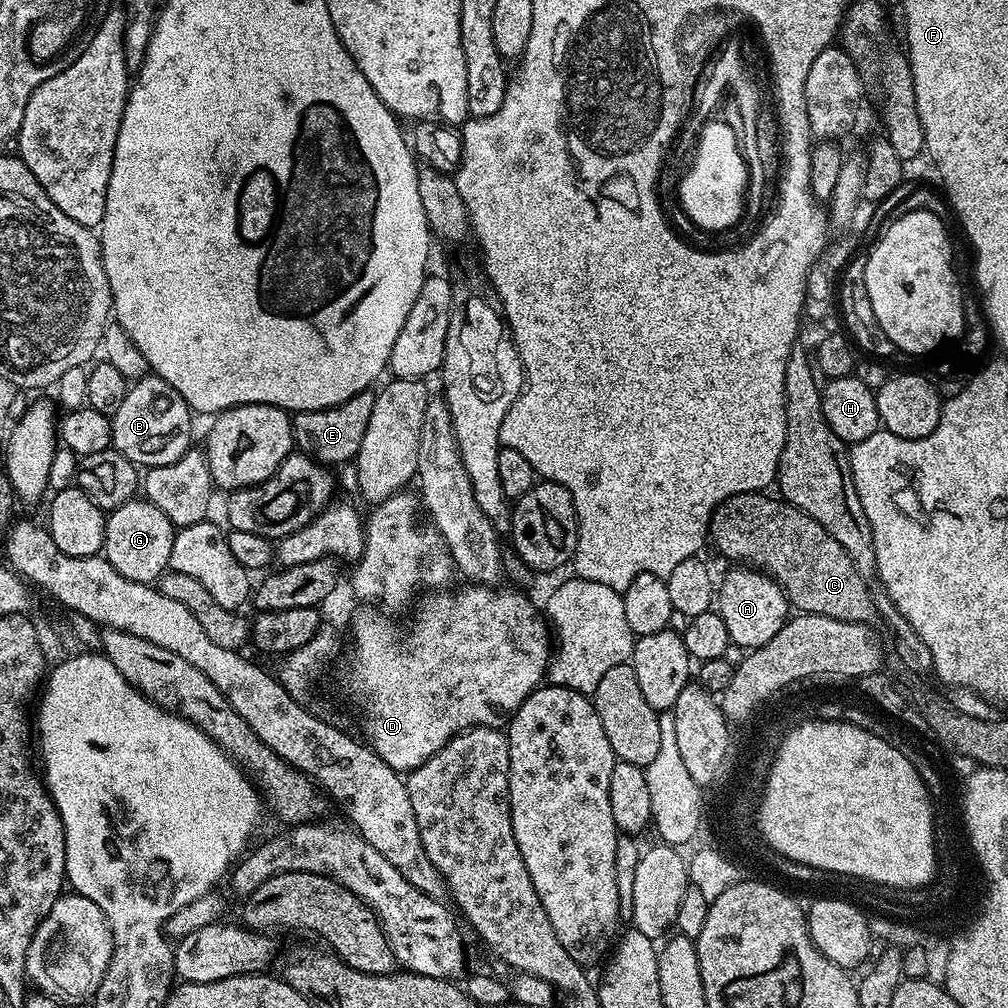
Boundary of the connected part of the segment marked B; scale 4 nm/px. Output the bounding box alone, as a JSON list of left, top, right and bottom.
[111,374,194,470]

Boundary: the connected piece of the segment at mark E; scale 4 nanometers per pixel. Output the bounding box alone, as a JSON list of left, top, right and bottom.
[292,390,376,466]

